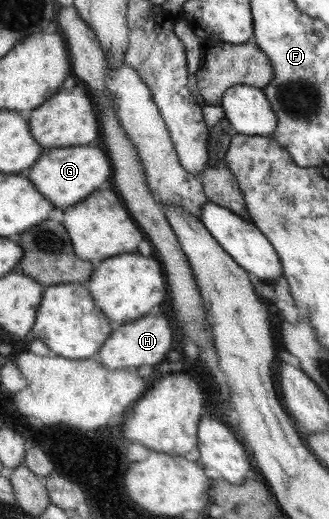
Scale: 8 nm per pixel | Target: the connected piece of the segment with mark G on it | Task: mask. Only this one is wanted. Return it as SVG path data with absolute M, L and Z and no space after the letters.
M88 144L82 147L59 147L45 150L39 157L39 161L31 168L27 178L54 204L56 209L64 210L78 205L92 192L96 192L104 181L110 181L108 179L110 173L112 173L112 161L106 150Z

